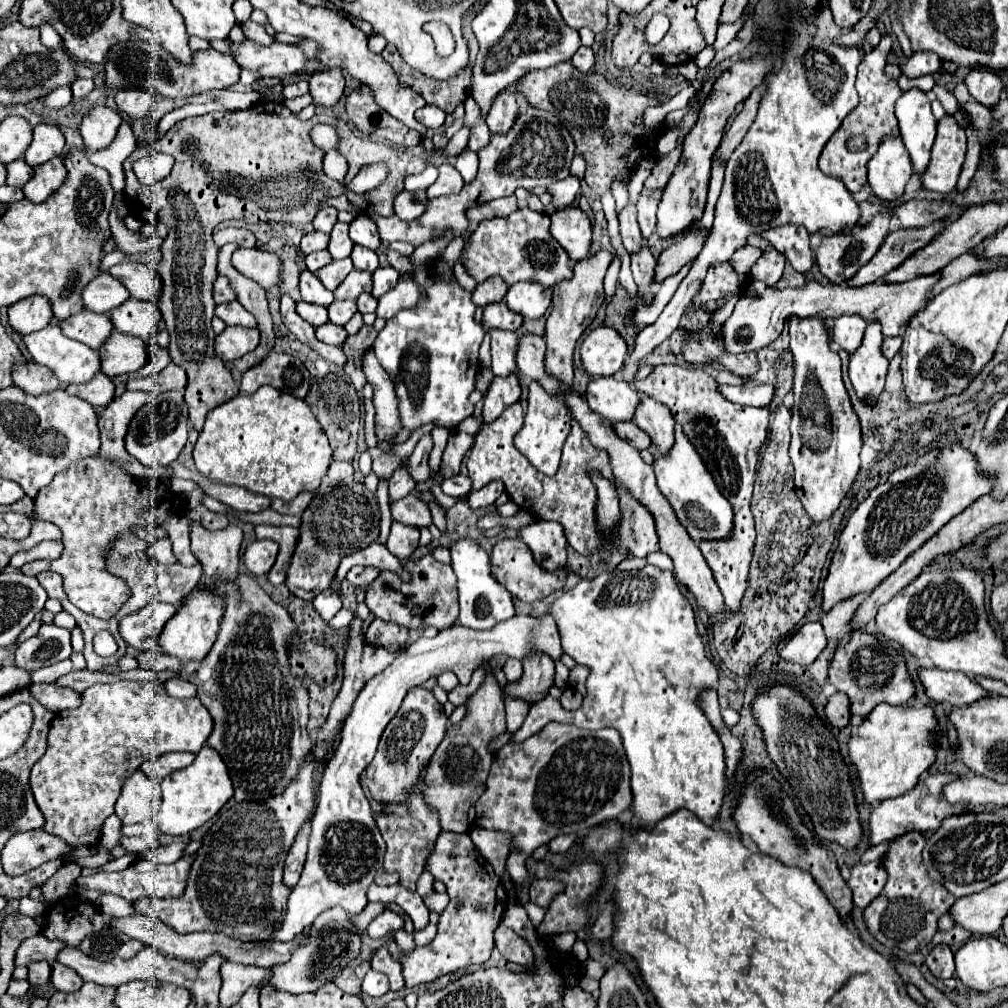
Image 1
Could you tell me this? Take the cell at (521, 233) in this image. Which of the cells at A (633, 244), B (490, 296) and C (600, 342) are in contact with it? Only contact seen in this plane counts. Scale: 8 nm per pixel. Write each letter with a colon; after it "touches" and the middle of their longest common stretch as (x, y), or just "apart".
A: apart
B: touches (498, 276)
C: apart

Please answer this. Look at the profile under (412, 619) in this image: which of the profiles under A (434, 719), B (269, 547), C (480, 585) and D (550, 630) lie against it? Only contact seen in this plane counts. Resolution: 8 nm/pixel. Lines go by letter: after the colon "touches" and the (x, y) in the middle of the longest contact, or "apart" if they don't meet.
A: apart
B: apart
C: touches (457, 592)
D: touches (447, 628)

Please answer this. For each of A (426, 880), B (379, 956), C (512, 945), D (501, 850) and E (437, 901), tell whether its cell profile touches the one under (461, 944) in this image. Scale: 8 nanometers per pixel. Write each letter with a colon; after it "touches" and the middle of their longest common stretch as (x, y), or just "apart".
A: touches (430, 873)
B: touches (398, 962)
C: touches (494, 934)
D: touches (482, 855)
E: touches (447, 904)

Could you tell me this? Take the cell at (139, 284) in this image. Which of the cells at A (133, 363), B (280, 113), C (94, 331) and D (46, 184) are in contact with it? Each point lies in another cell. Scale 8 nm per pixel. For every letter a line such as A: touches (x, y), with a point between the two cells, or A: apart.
A: apart
B: touches (161, 284)
C: apart
D: apart

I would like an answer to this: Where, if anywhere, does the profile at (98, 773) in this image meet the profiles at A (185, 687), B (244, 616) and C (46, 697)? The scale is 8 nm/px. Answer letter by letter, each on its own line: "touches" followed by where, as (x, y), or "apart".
A: touches (175, 696)
B: touches (114, 682)
C: touches (73, 708)

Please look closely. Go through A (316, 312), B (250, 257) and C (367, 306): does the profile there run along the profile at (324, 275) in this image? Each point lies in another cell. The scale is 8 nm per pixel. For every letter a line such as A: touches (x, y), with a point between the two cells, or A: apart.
A: apart
B: apart
C: apart

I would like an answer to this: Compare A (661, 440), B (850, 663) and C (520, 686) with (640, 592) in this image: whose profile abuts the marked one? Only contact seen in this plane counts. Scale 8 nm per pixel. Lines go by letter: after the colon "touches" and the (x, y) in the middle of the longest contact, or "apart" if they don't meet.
A: apart
B: apart
C: touches (538, 700)

